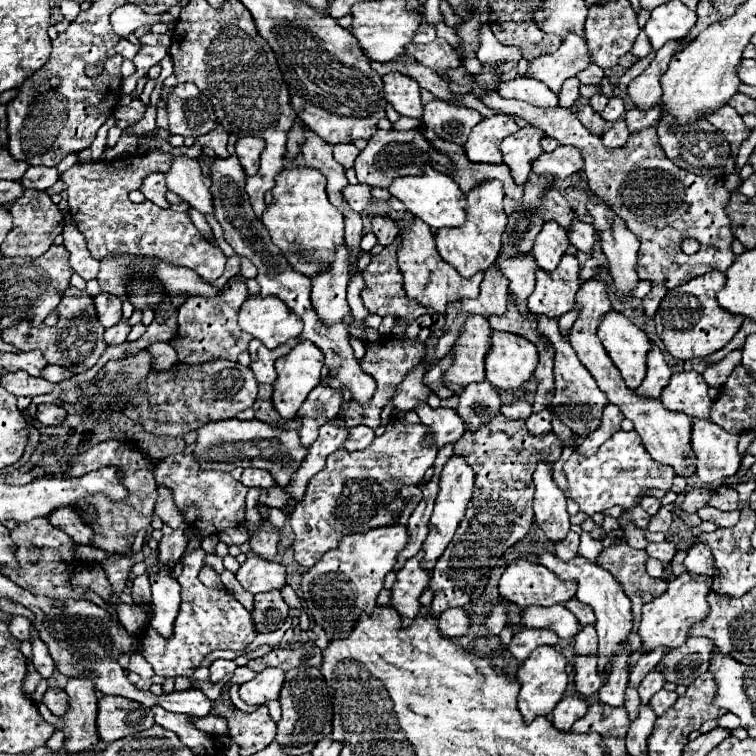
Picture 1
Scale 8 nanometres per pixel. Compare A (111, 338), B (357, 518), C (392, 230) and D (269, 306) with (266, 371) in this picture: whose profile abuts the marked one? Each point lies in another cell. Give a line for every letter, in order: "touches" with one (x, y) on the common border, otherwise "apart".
A: apart
B: apart
C: apart
D: touches (272, 348)

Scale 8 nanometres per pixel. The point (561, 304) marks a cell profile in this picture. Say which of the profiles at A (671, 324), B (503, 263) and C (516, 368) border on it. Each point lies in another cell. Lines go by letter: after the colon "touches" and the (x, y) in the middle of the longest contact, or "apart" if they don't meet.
A: apart
B: touches (531, 293)
C: apart

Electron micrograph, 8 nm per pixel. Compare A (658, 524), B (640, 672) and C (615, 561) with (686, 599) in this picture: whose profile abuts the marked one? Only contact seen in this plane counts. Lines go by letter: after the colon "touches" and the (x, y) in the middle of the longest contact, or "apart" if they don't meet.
A: apart
B: touches (656, 647)
C: touches (640, 614)

